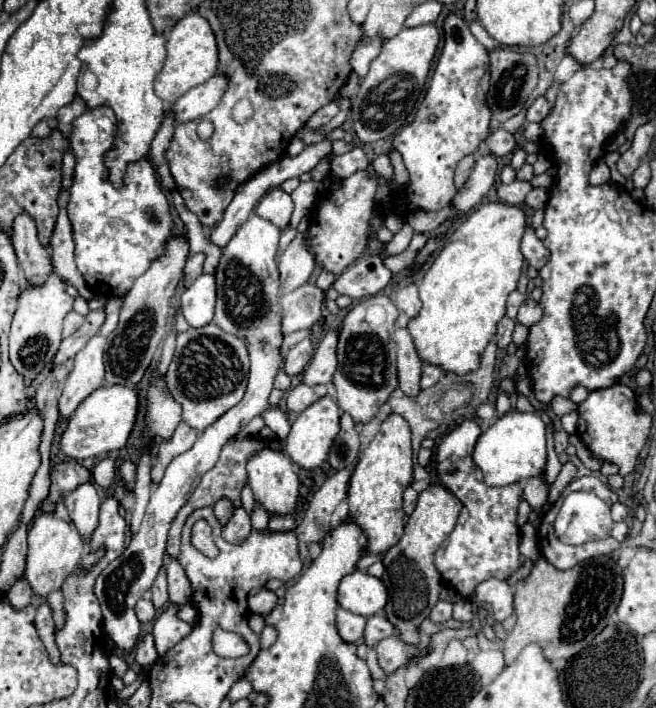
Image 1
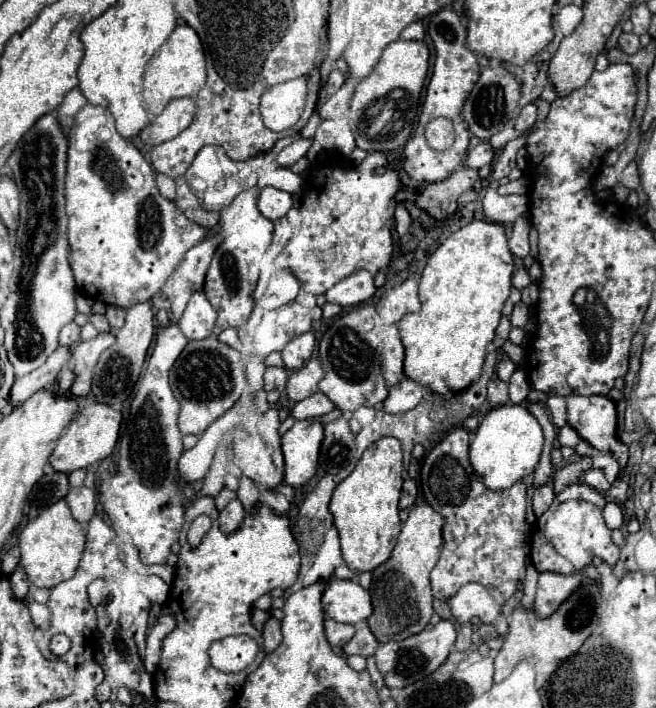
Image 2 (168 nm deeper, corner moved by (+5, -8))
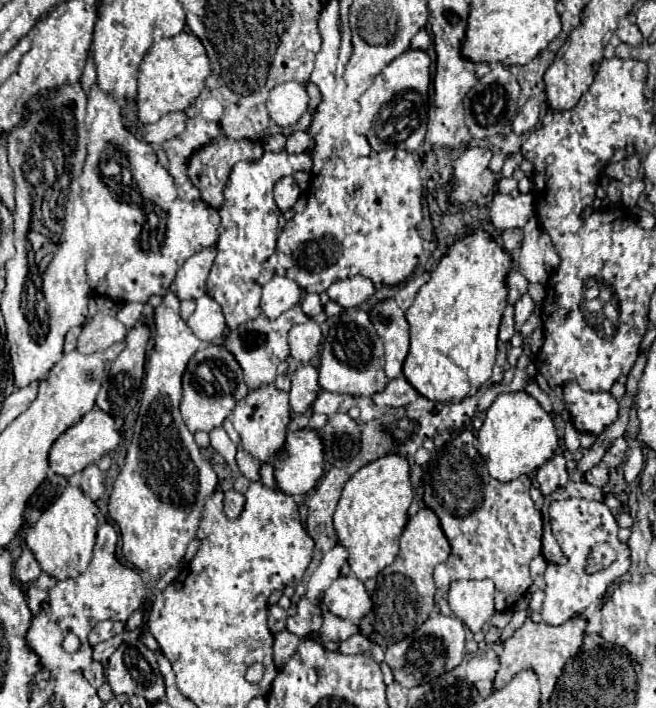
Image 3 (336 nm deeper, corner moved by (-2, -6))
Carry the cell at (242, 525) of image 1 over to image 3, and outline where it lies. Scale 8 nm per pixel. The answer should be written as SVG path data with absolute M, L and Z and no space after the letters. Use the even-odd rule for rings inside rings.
M226 489L224 491L224 515L234 519L240 511L242 511L242 505L244 505L244 495L234 491L234 489Z

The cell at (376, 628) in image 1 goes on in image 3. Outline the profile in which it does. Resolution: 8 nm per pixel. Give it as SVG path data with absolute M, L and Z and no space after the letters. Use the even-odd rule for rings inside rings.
M356 633L356 635L352 635L350 639L346 639L346 641L340 643L338 653L342 651L342 655L358 655L358 653L364 653L364 651L368 651L368 649L370 649L368 639L364 639L360 633Z

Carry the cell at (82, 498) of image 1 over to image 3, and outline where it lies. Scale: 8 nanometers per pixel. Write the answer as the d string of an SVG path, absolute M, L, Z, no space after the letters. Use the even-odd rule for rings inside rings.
M86 465L82 471L80 471L80 489L90 497L90 499L98 499L102 493L104 493L104 483L102 483L102 477L104 473L98 469L98 465Z

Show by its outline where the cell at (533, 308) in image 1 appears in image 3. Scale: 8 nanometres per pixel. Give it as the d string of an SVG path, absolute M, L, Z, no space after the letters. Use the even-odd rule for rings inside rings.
M522 295L522 299L518 299L514 303L514 321L516 321L518 327L528 319L532 307L534 307L534 303L532 303L532 299L528 295Z

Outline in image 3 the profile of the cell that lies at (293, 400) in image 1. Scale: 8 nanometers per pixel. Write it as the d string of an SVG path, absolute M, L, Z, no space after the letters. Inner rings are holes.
M320 391L318 399L312 405L314 413L324 413L324 415L334 415L336 411L348 411L354 405L354 397L346 393L328 393Z

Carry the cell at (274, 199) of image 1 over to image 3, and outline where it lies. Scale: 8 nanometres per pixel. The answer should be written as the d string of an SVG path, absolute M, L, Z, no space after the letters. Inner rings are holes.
M282 177L274 185L274 201L280 211L290 209L298 199L298 183L294 177Z

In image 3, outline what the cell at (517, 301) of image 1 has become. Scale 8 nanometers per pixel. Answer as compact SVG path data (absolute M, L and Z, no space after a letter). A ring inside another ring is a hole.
M510 269L508 275L506 275L506 291L508 291L508 297L506 297L506 303L508 305L514 305L516 299L526 293L526 287L528 287L528 281L526 277L518 271L518 269Z

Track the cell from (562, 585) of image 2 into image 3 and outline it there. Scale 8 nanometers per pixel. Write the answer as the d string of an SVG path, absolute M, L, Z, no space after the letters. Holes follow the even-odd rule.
M560 499L560 501L552 501L552 505L548 507L550 513L550 527L552 527L552 535L562 551L562 555L566 557L566 561L562 565L548 565L544 571L544 581L546 581L546 599L540 607L540 617L546 625L562 625L566 621L570 621L572 617L578 617L584 609L588 609L590 605L596 605L598 599L604 597L608 585L616 579L620 579L624 573L628 573L630 567L630 551L626 545L618 543L616 539L616 531L618 531L618 523L614 519L614 515L610 513L610 509L604 503L598 501L586 501L586 499ZM596 543L608 543L610 547L614 547L616 551L616 559L614 563L598 573L586 573L586 557L590 553L590 549Z

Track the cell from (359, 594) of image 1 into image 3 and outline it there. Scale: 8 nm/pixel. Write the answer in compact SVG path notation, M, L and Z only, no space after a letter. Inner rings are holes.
M354 575L336 577L332 585L322 593L320 601L332 615L348 619L352 623L358 623L372 607L370 597Z

